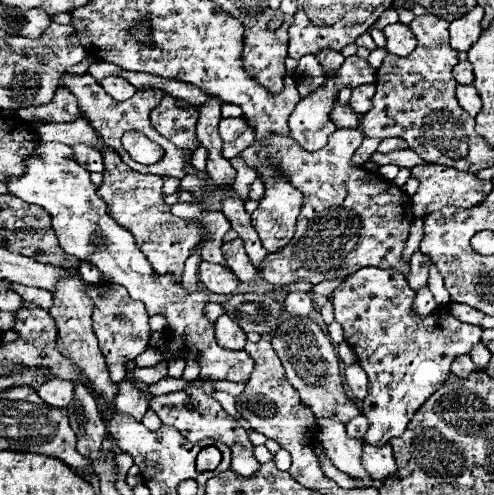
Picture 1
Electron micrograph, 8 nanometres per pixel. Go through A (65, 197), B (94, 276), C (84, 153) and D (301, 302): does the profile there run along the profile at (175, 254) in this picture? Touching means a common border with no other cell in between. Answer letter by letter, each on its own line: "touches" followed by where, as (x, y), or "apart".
A: touches (123, 227)
B: apart
C: touches (101, 158)
D: apart

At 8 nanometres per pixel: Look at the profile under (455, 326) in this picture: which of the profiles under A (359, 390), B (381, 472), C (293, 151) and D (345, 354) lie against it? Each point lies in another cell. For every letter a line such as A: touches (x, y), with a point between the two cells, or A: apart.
A: touches (367, 382)
B: touches (375, 445)
C: touches (379, 268)
D: touches (353, 351)

